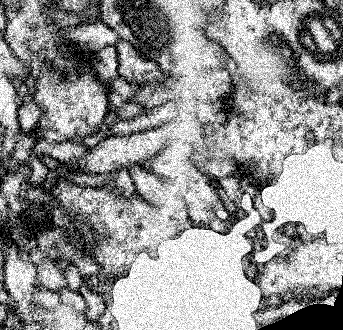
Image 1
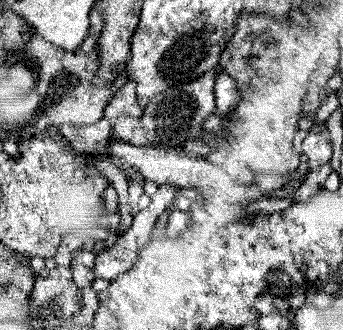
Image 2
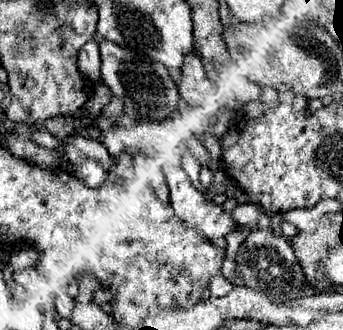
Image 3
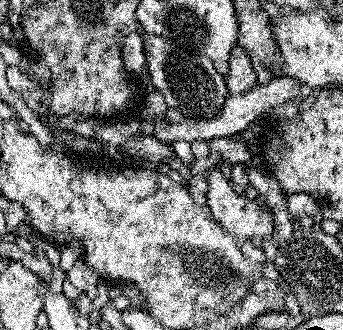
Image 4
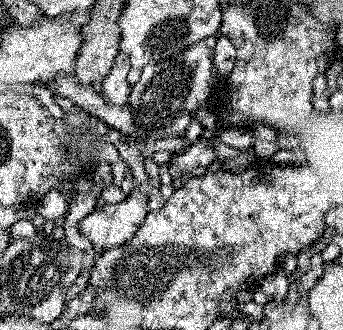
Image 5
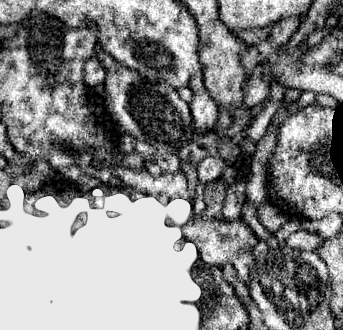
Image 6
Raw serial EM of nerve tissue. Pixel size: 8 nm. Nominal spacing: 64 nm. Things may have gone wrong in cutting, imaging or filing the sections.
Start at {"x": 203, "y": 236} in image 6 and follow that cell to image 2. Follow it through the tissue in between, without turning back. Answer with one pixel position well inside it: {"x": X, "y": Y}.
{"x": 109, "y": 263}

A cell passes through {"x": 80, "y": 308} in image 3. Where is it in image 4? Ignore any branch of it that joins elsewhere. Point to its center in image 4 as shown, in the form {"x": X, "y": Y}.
{"x": 140, "y": 323}

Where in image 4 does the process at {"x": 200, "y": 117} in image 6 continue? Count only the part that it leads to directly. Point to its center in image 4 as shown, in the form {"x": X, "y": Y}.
{"x": 241, "y": 77}

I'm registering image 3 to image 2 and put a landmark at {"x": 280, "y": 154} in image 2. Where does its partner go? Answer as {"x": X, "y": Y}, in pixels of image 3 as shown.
{"x": 23, "y": 107}

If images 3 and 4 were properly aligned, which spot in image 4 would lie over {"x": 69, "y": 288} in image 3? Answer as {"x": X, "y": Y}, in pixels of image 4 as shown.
{"x": 111, "y": 294}

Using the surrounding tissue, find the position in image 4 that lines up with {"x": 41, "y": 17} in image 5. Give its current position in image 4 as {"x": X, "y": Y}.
{"x": 319, "y": 14}

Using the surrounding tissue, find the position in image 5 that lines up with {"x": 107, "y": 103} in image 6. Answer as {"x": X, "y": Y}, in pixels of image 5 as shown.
{"x": 209, "y": 85}

